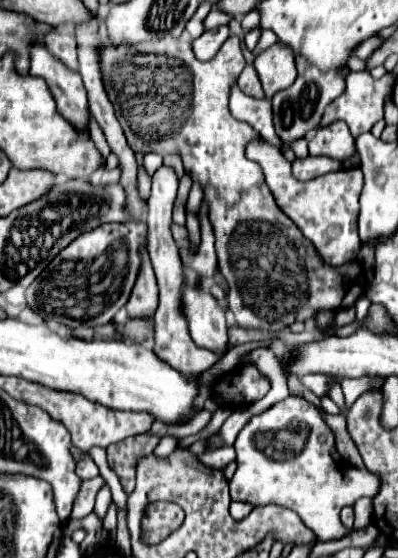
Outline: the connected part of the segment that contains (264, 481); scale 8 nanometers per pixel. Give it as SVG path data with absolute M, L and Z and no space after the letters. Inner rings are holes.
M285 398L281 402L277 402L275 406L271 406L269 410L253 416L243 430L239 432L237 440L235 440L235 452L237 452L237 470L235 476L229 480L229 488L231 488L231 500L237 502L247 502L247 504L279 504L285 506L293 512L299 514L299 518L303 520L303 524L313 530L317 534L317 540L333 540L333 538L341 538L345 536L349 530L343 528L341 520L339 520L339 512L343 506L347 504L355 504L359 498L373 498L373 494L377 494L379 490L379 482L377 476L373 474L361 474L359 468L351 466L347 460L343 460L339 456L339 452L335 450L335 434L331 432L331 428L325 424L325 420L319 416L317 408L301 398ZM295 424L307 424L307 440L303 442L303 448L295 454L289 456L287 450L281 450L273 456L269 456L269 448L265 448L271 444L271 434L275 436L277 432L295 426Z

